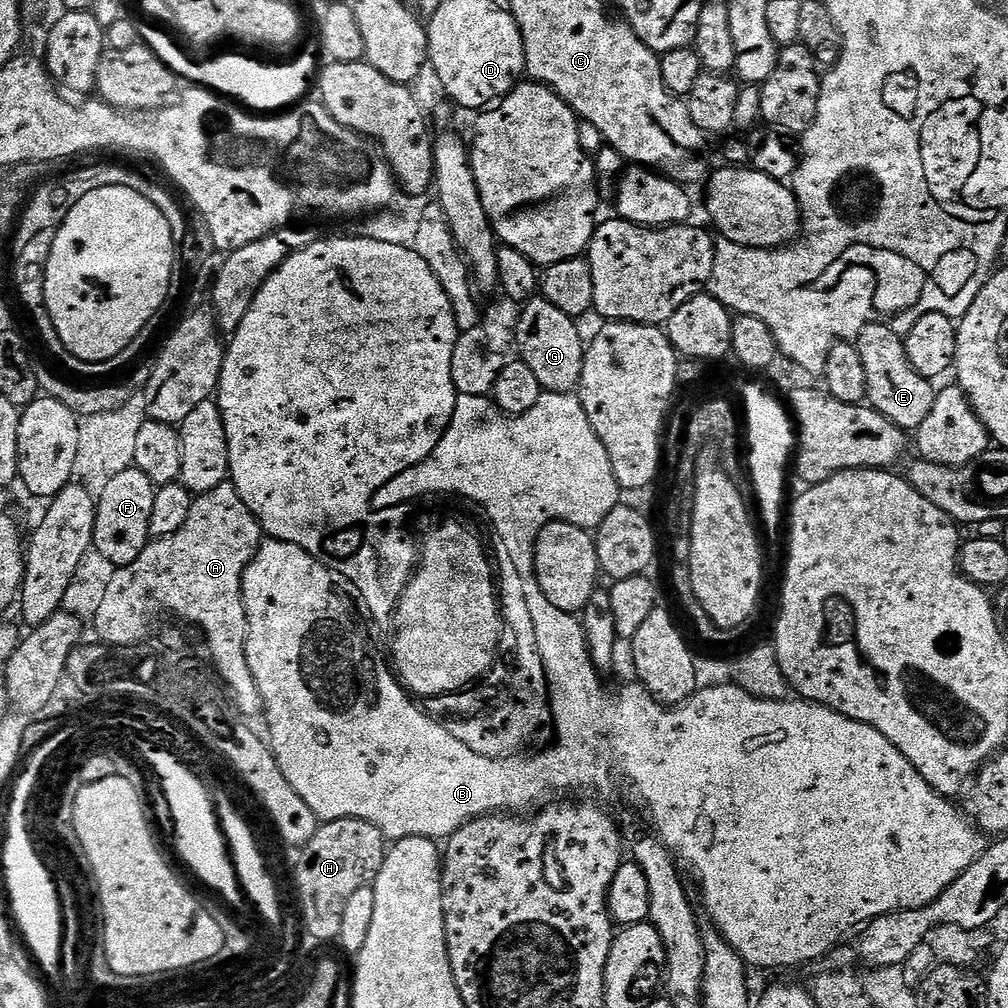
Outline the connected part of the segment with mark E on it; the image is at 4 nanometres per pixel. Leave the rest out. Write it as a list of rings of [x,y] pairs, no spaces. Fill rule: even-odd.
[[[873,322],[862,329],[854,343],[858,354],[862,354],[862,366],[866,366],[867,403],[900,428],[920,428],[926,422],[926,414],[930,414],[930,406],[934,406],[937,389],[933,381],[919,376],[914,366],[910,366],[901,336],[891,324]]]

